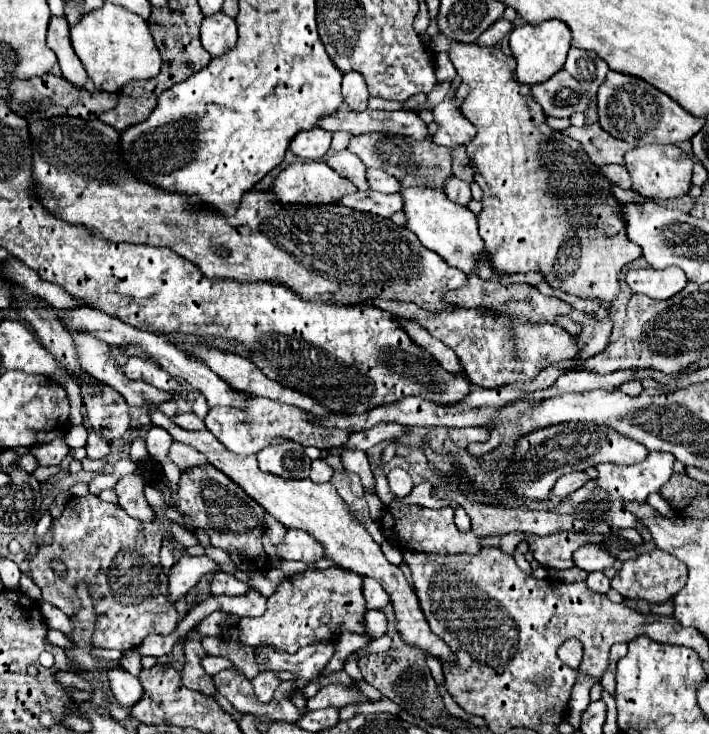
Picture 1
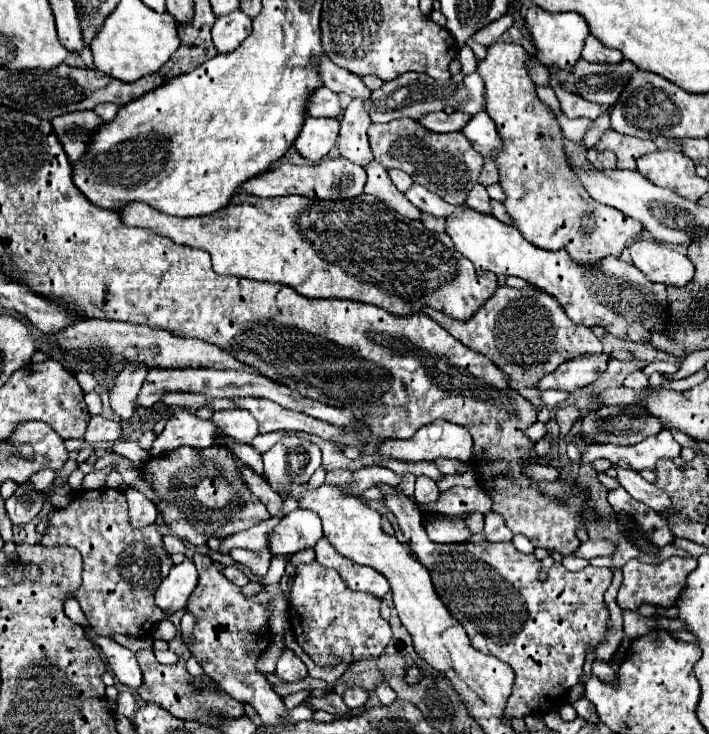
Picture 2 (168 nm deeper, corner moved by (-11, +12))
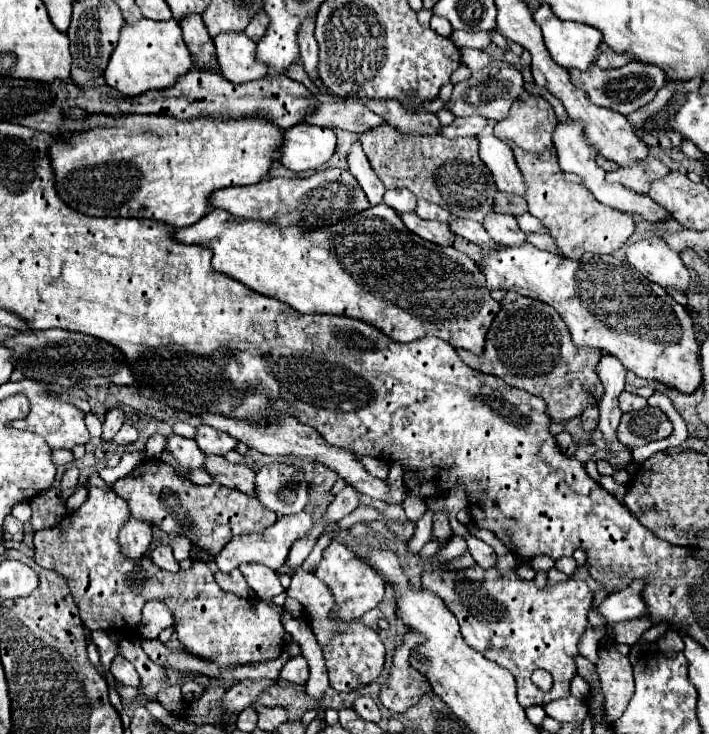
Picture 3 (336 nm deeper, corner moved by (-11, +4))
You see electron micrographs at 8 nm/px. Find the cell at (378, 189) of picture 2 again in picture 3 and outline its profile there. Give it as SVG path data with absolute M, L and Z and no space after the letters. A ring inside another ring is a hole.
M404 212L400 214L400 220L404 222L404 226L418 234L420 238L424 240L430 240L434 244L442 244L442 246L448 246L450 240L452 240L452 232L446 224L442 222L430 222L430 220L422 220L420 216L416 216L416 212Z

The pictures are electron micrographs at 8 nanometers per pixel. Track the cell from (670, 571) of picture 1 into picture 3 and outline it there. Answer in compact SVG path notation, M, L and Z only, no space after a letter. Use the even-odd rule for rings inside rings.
M636 578L630 586L610 594L602 604L600 612L606 618L608 624L620 622L620 620L630 620L630 618L640 618L646 614L646 602L644 602L644 586L646 580Z

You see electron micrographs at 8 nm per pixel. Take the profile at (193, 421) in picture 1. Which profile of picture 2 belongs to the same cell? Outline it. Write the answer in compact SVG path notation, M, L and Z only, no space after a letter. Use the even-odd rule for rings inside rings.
M178 412L168 422L164 432L156 438L150 454L170 454L180 446L192 446L192 448L210 448L214 444L214 430L216 426L212 420L200 420L192 412Z

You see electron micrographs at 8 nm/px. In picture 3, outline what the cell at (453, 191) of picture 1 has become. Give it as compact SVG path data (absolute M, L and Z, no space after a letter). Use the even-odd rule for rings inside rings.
M490 212L482 220L482 226L492 236L492 240L496 240L502 246L504 244L522 244L522 242L526 242L526 234L518 228L518 222L516 222L514 216Z

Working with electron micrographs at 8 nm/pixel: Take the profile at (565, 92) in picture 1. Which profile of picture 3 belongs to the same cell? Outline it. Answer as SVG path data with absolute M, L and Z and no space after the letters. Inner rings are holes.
M628 62L624 68L616 68L616 70L602 70L592 64L586 72L580 74L578 86L586 90L588 100L592 104L604 106L604 108L610 108L614 112L628 116L630 112L634 112L654 100L656 92L664 86L664 72L656 66L640 64L640 62Z

